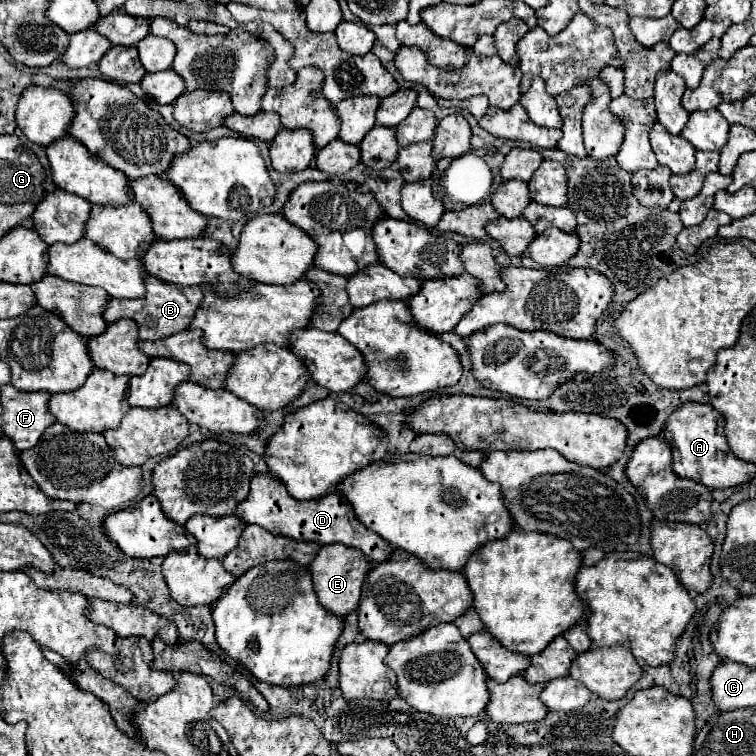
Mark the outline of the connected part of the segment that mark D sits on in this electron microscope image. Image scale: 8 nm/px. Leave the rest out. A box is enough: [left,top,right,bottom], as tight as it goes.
[235,472,393,564]

